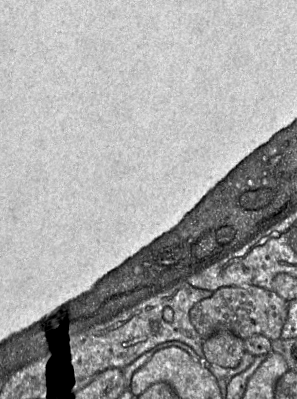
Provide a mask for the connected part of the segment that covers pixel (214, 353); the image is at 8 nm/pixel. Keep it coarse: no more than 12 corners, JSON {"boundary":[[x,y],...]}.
{"boundary":[[229,330],[203,340],[205,359],[224,368],[237,367],[244,340]]}

